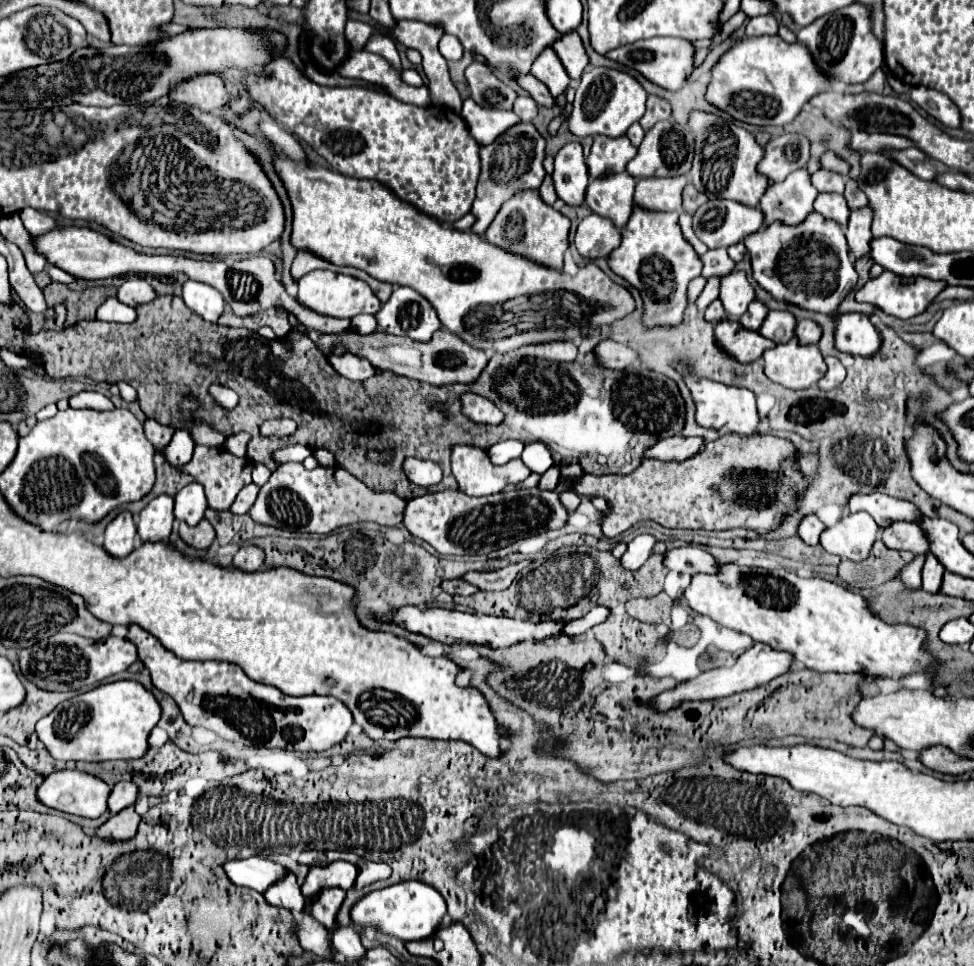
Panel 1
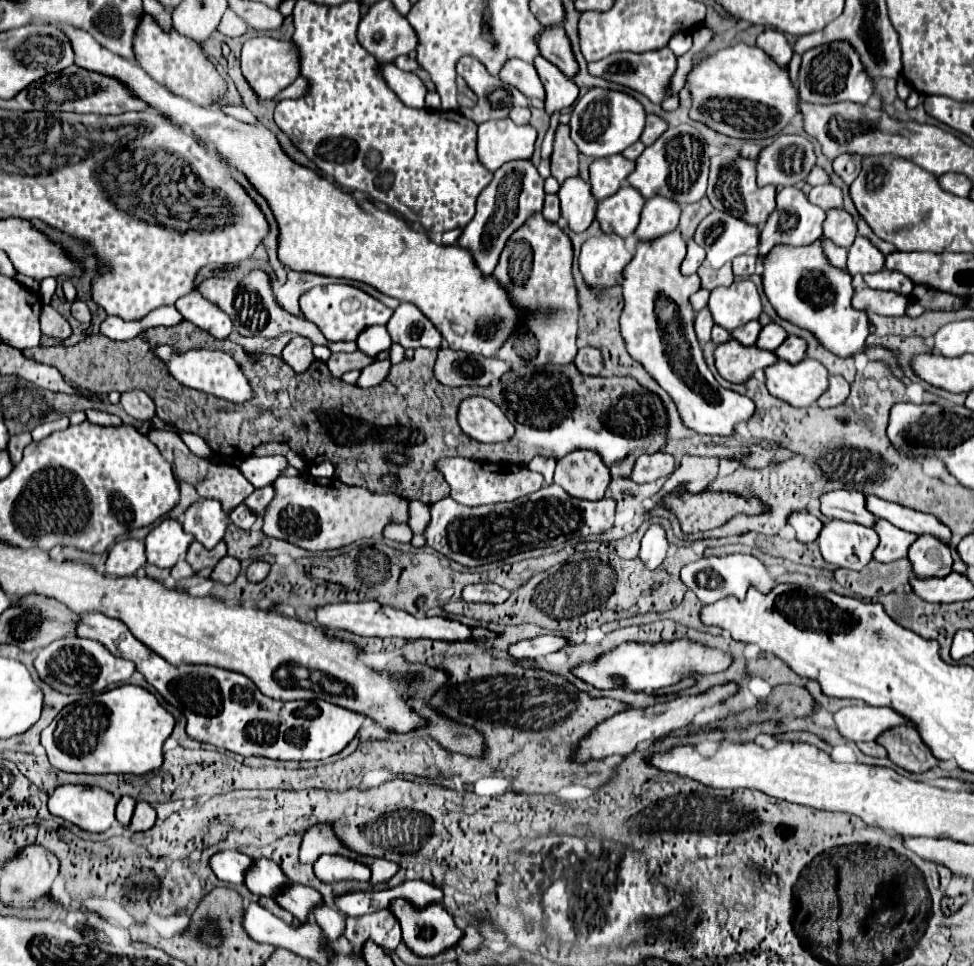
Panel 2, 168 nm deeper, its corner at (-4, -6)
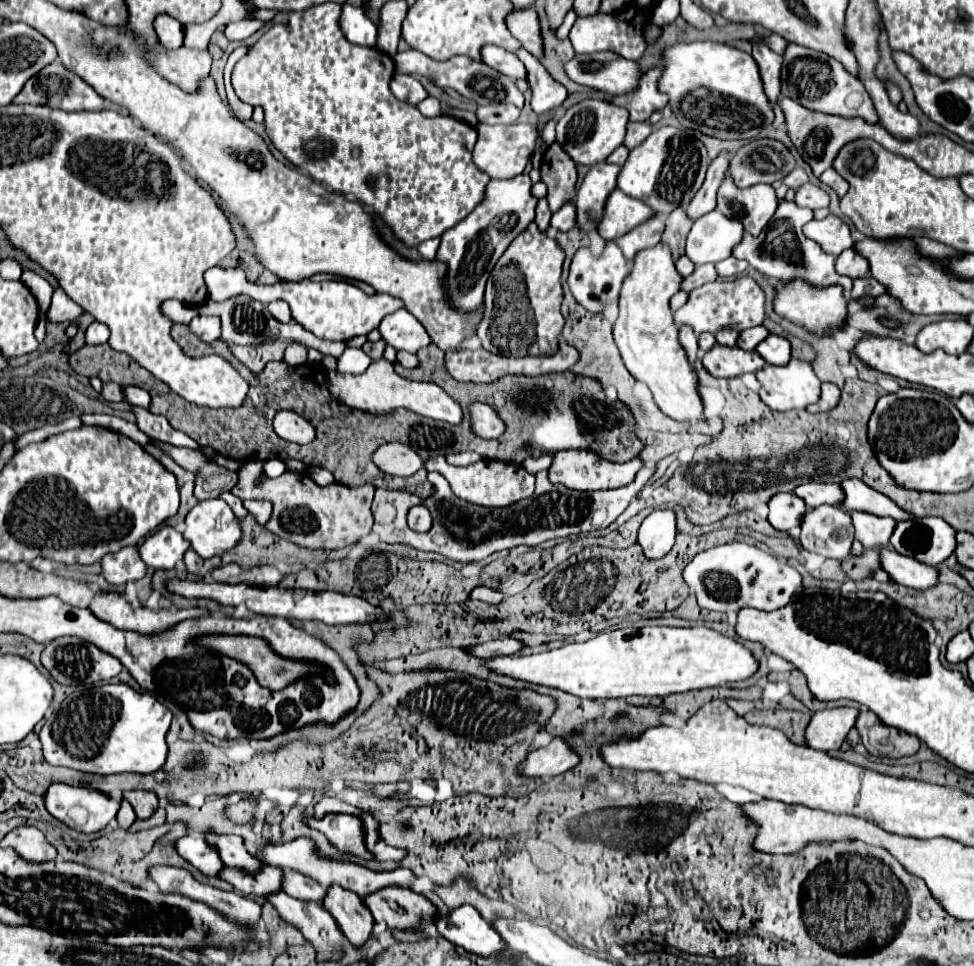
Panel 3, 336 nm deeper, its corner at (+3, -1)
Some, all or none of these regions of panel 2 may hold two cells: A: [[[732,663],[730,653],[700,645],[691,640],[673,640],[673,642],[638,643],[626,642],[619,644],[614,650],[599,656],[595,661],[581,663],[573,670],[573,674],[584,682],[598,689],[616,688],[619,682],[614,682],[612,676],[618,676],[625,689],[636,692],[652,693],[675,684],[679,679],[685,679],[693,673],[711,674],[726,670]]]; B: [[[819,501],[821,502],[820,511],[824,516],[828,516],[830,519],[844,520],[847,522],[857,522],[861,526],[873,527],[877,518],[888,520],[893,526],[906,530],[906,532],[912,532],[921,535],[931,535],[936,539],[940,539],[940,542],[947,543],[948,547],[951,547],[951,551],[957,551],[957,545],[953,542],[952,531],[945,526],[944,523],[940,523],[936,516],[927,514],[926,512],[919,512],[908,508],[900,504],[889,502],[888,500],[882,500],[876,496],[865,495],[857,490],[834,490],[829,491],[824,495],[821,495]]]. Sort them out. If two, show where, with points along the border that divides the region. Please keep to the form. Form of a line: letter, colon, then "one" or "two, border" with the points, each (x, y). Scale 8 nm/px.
A: one
B: two, border (865, 495), (865, 506), (877, 517)

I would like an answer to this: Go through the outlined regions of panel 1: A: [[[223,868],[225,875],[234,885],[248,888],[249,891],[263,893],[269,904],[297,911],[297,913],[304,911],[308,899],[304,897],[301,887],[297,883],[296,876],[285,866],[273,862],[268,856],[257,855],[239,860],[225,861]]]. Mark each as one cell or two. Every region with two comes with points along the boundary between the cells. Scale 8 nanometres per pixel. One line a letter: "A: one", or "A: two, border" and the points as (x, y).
A: two, border (288, 870), (281, 874), (263, 893)

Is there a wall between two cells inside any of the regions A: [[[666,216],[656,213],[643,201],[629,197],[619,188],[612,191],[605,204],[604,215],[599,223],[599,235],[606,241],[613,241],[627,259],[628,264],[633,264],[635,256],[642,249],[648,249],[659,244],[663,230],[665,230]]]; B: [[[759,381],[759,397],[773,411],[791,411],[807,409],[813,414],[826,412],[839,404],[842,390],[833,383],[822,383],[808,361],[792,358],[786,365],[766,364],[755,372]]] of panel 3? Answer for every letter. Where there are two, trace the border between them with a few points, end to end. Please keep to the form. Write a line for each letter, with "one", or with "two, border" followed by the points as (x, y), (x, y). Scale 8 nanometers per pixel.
A: two, border (656, 214), (625, 234), (622, 234), (615, 241)
B: two, border (822, 383), (819, 386), (818, 399), (806, 408)

